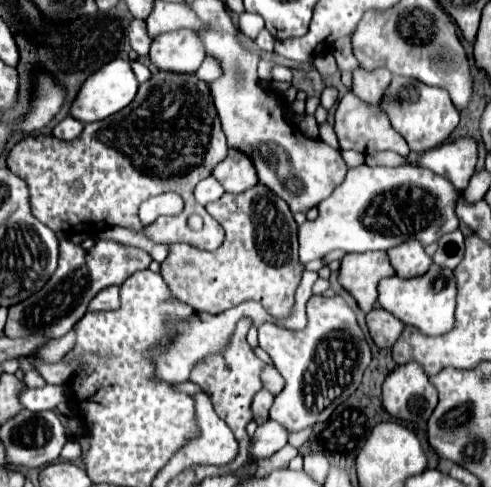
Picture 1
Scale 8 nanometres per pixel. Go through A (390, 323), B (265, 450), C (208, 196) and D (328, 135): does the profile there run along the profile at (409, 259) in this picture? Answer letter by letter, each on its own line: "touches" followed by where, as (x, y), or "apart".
A: apart
B: apart
C: apart
D: apart

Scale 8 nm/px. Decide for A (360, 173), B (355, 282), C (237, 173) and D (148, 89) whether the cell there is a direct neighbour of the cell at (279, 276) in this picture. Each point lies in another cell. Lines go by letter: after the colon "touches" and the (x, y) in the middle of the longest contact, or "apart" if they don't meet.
A: touches (298, 247)
B: apart
C: touches (243, 192)
D: touches (198, 247)

